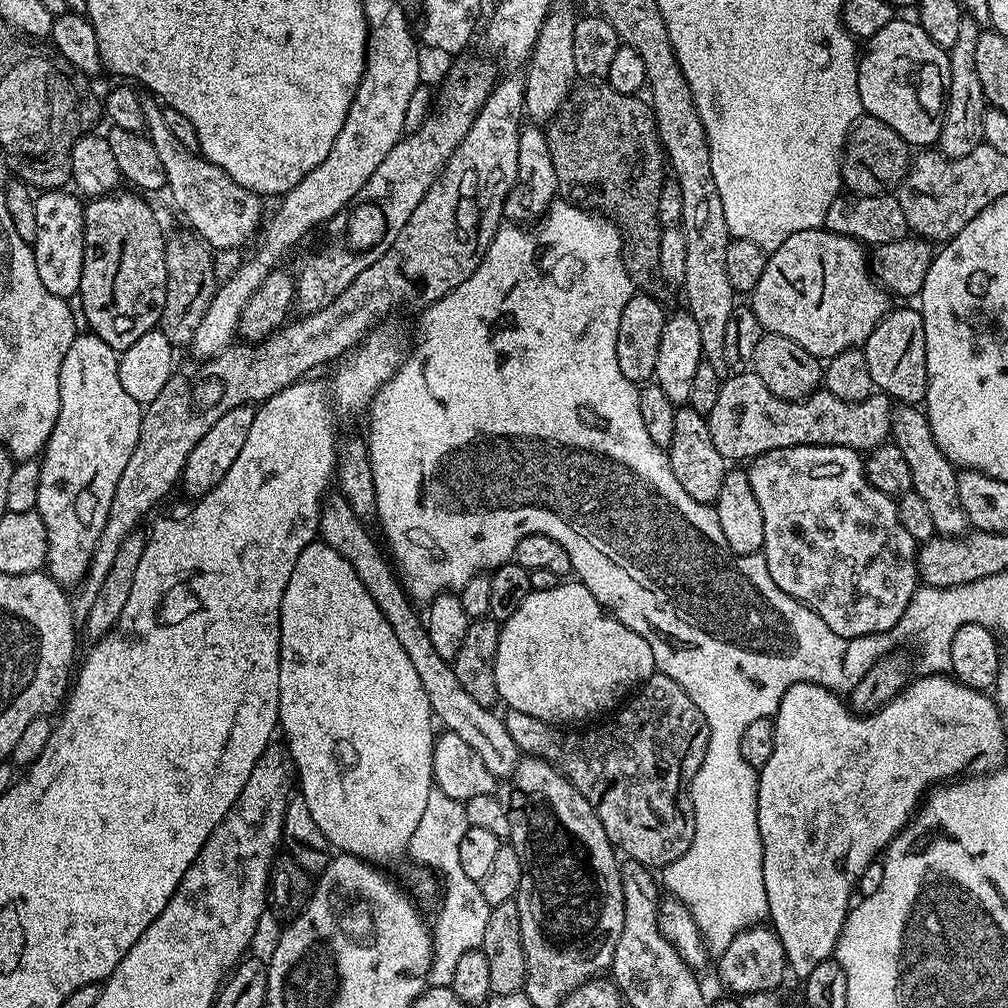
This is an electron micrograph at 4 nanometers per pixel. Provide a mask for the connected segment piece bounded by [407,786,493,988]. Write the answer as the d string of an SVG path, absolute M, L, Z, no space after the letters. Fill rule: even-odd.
M433 786L430 795L426 800L425 813L422 814L422 820L418 822L417 829L411 835L408 843L409 857L413 857L418 863L432 868L434 871L442 875L442 890L444 896L440 906L440 914L438 920L432 926L433 947L432 947L432 964L428 971L428 984L434 988L451 987L454 980L455 967L462 955L468 953L472 949L481 949L483 935L486 934L487 919L493 910L493 905L486 901L483 897L479 883L467 877L463 871L463 867L459 865L459 843L466 834L466 830L470 827L464 804L456 799L449 798L442 790Z

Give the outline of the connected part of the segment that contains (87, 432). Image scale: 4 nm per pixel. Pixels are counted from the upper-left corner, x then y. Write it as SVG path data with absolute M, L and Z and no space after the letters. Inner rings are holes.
M91 334L77 335L76 341L66 350L60 367L60 409L58 422L42 453L38 494L34 511L46 522L48 539L48 575L62 586L75 586L86 574L94 546L102 538L102 526L106 526L106 514L110 514L110 501L118 487L118 478L134 454L134 446L140 433L142 405L126 394L118 378L119 360L117 349L106 346L102 338Z

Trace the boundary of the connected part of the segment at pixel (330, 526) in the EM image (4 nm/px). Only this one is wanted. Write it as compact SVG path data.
M332 495L325 499L320 509L319 539L334 550L338 550L338 554L342 554L342 558L346 558L350 566L354 566L354 574L362 578L362 586L370 590L370 598L374 598L374 602L378 602L378 610L386 614L386 622L390 622L398 642L402 645L402 650L406 650L410 662L414 662L414 671L417 672L426 690L426 698L430 698L433 717L439 723L441 720L447 731L456 732L458 738L466 741L473 748L474 754L482 758L482 763L485 764L486 770L490 770L490 774L498 778L511 777L522 759L522 753L514 738L510 738L510 730L506 730L503 719L499 715L495 716L491 707L478 703L473 696L466 694L466 690L462 690L462 682L458 682L458 674L454 674L449 661L443 660L435 652L421 613L419 616L412 609L413 601L393 572L389 559L387 562L380 554L373 538L364 530L365 523L362 518L354 514L354 510L350 510L343 496Z

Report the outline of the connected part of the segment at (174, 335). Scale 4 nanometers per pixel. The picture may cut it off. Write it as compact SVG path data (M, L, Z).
M191 231L169 235L164 245L166 254L166 306L162 306L159 330L173 346L191 345L194 330L198 330L218 287L213 249Z

